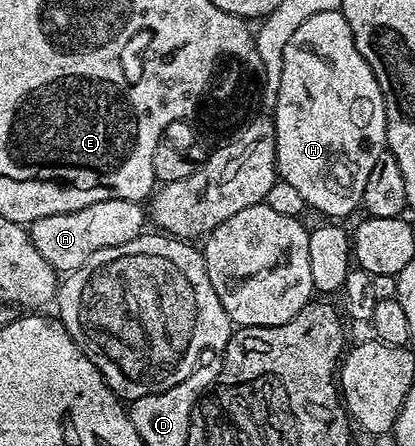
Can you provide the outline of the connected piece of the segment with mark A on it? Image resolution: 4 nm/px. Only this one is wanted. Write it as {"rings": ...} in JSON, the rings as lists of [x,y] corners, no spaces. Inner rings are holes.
{"rings":[[[107,200],[94,202],[90,206],[82,206],[82,210],[74,210],[66,214],[50,214],[48,218],[38,218],[30,226],[30,235],[34,242],[34,250],[50,262],[57,273],[67,274],[78,270],[98,250],[106,250],[110,246],[122,246],[122,242],[130,242],[138,238],[144,231],[146,212],[135,200]]]}

